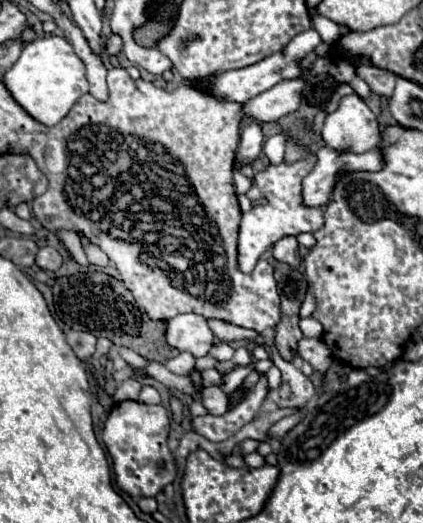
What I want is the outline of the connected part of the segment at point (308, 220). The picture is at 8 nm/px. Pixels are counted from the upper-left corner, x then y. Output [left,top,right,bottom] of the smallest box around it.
[239,153,325,273]

